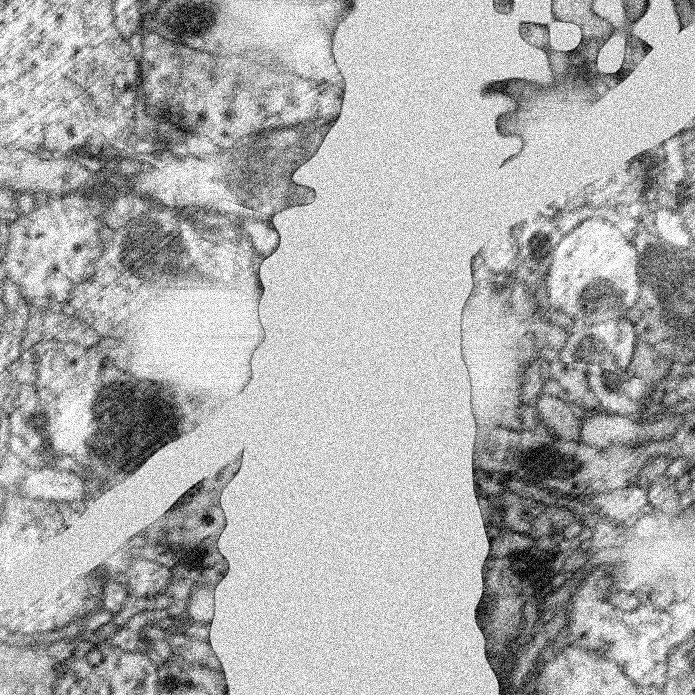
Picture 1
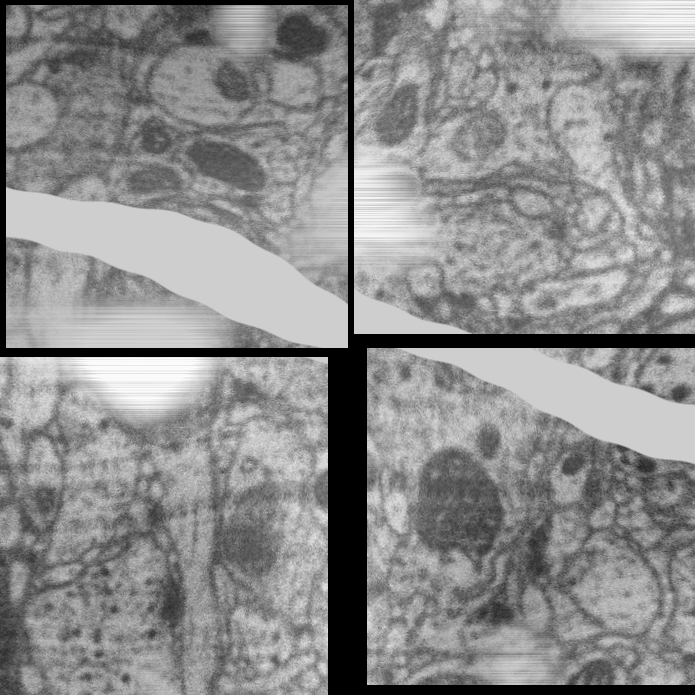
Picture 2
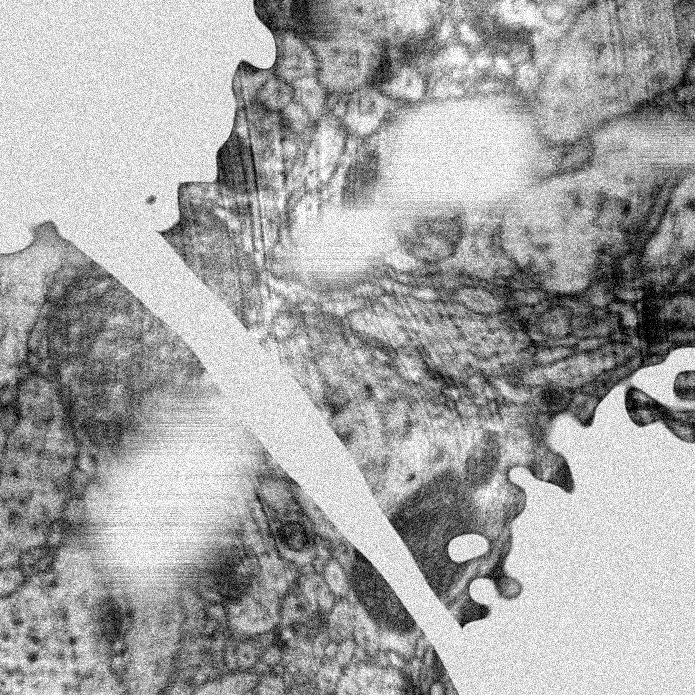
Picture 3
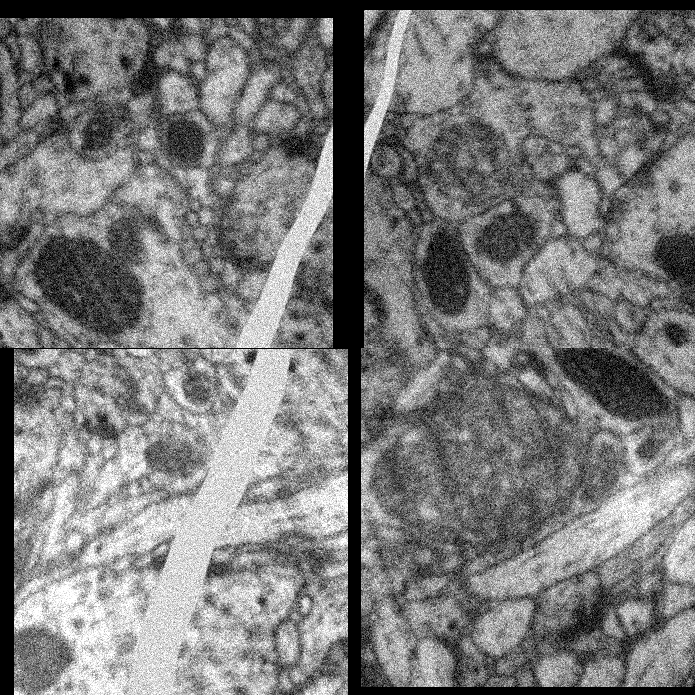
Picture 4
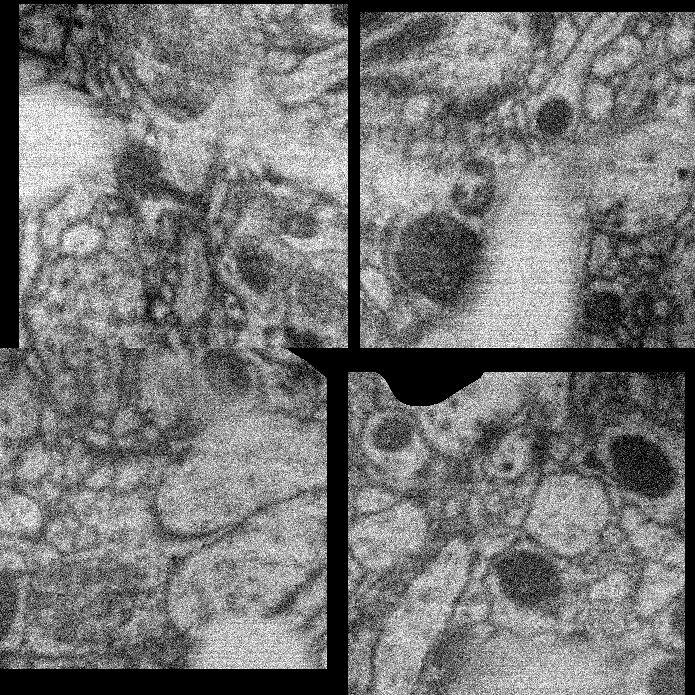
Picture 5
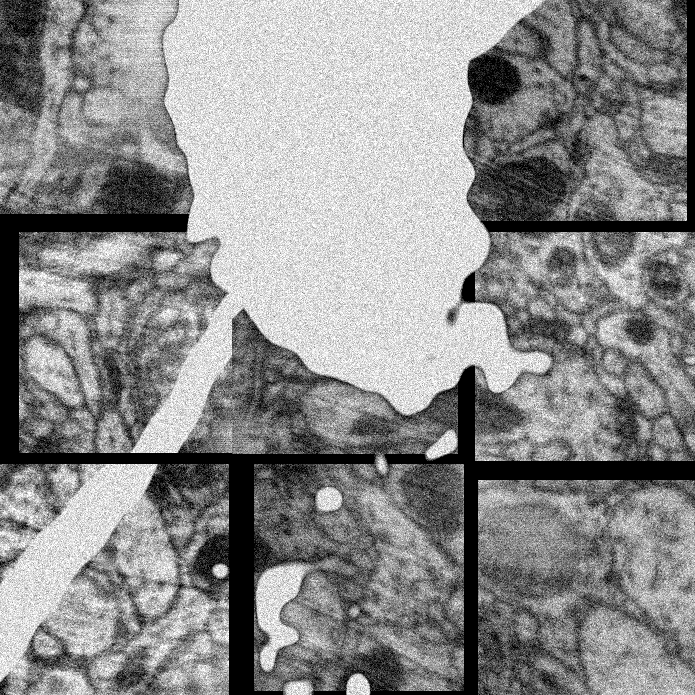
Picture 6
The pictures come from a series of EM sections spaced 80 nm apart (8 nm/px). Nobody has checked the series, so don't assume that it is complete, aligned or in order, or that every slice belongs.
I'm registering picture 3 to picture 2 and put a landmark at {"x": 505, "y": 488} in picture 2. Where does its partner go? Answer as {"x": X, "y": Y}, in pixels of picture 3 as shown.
{"x": 486, "y": 512}

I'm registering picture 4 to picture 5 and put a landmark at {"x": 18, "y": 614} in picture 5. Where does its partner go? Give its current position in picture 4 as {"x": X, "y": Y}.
{"x": 481, "y": 221}

